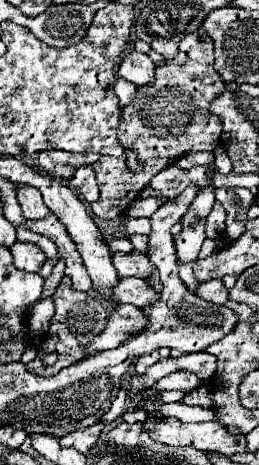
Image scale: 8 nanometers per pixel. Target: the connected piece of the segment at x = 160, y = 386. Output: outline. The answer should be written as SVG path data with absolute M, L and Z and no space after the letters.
M188 370L168 374L164 380L154 384L156 390L186 390L186 392L192 392L196 386L198 386L198 378Z

